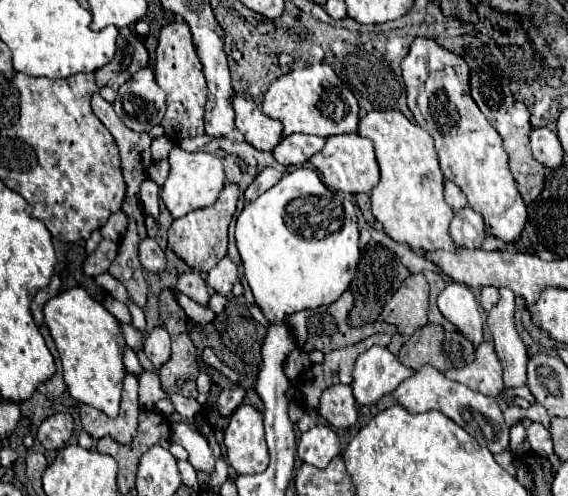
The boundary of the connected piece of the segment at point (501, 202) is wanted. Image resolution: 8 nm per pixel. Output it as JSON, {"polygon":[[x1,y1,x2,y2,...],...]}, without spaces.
{"polygon":[[416,37,402,61,402,79,406,83,408,107,416,123,426,129,436,143,444,177,466,193,470,207,486,219,490,235,506,243,516,241,528,219,526,203,508,171,502,137,470,97,468,63,434,39]]}

